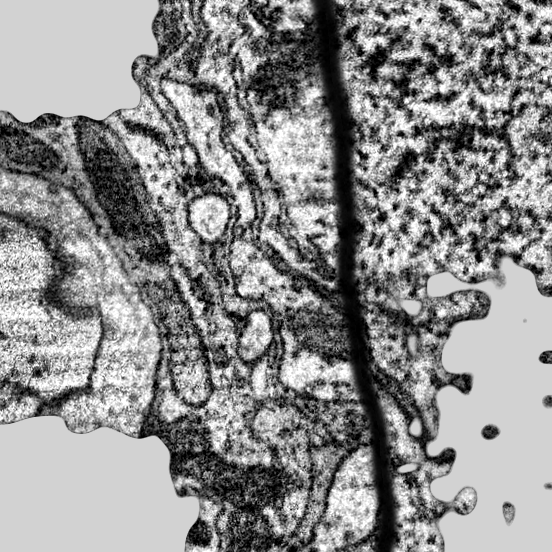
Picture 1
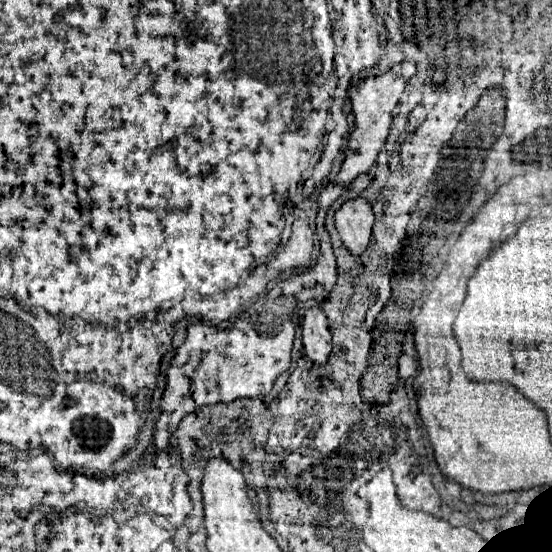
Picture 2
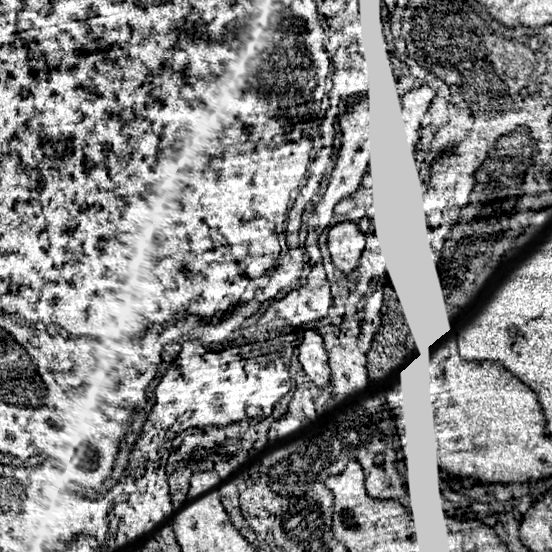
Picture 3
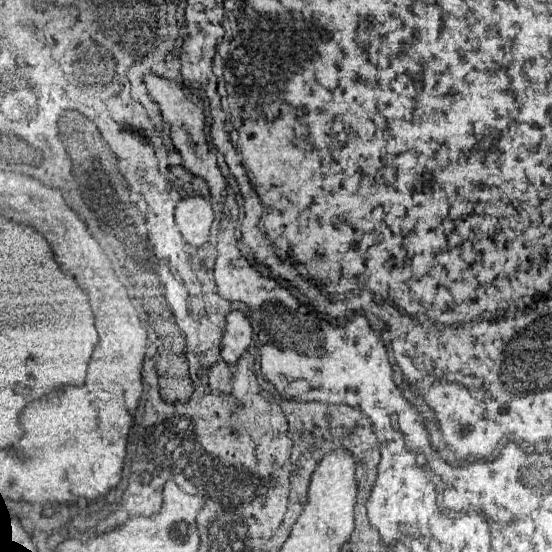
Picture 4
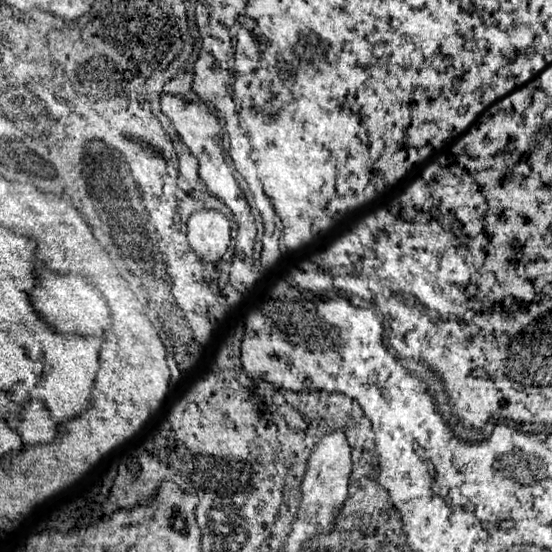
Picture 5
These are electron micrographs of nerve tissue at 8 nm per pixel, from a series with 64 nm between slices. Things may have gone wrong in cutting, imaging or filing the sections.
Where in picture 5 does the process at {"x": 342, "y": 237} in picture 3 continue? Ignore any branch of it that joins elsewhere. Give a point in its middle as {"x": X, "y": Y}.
{"x": 209, "y": 231}

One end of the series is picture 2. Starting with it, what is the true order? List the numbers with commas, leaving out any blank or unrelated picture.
2, 3, 4, 1, 5

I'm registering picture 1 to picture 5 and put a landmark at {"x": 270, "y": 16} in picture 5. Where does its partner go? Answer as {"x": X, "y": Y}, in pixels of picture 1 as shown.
{"x": 285, "y": 2}

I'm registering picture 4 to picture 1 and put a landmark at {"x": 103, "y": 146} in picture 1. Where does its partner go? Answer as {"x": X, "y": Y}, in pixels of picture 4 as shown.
{"x": 90, "y": 147}

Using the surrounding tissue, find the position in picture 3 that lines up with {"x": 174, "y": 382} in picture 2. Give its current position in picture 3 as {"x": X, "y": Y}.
{"x": 167, "y": 404}

